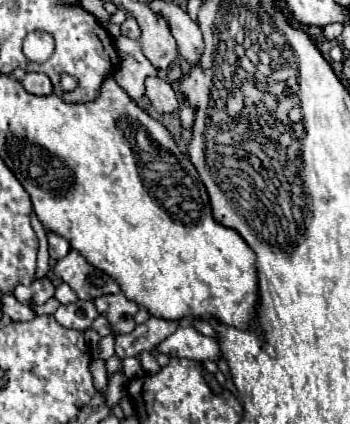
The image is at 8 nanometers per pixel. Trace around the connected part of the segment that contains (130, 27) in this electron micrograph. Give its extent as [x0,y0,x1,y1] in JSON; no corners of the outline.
[120,16,142,40]

